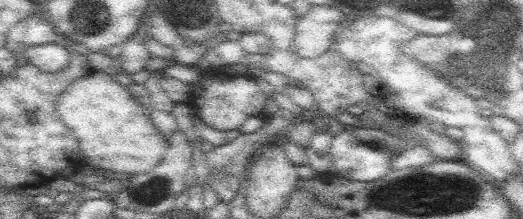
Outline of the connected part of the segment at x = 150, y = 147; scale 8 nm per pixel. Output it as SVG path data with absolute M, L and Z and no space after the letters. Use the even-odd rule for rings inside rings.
M91 70L88 75L74 79L56 99L56 110L77 136L83 160L96 169L112 171L121 177L145 174L164 159L164 153L170 147L170 140L160 134L151 118L151 106L133 95L130 88L120 85L115 75L106 72Z

